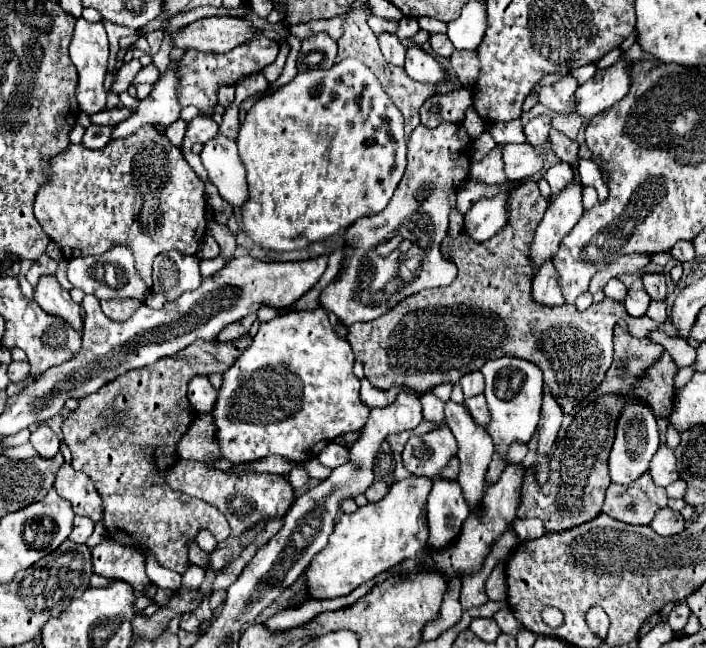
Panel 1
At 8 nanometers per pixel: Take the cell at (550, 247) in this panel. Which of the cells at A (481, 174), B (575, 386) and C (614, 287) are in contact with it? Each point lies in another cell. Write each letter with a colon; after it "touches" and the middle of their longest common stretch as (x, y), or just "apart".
A: apart
B: touches (534, 235)
C: apart

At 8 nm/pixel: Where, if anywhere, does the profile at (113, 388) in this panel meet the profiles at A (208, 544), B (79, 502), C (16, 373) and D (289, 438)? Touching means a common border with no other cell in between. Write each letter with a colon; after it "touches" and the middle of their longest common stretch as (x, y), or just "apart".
A: touches (210, 532)
B: touches (94, 486)
C: apart
D: touches (238, 357)

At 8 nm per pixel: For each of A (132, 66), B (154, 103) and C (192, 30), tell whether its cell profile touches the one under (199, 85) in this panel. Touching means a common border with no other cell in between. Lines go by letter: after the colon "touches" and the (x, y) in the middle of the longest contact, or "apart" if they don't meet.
A: apart
B: touches (176, 85)
C: touches (221, 52)

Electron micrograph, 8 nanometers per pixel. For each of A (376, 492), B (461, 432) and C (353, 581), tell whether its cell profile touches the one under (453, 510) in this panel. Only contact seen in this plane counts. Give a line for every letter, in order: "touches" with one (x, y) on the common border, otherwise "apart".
A: apart
B: touches (463, 495)
C: touches (426, 515)

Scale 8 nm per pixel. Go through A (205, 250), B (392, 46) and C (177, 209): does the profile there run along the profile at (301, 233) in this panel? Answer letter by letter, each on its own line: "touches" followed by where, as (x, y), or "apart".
A: apart
B: touches (384, 55)
C: apart

